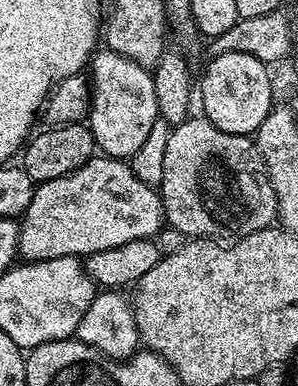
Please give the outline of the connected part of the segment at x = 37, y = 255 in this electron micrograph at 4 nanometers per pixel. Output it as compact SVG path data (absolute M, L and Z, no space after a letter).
M97 154L70 176L37 184L33 189L31 202L20 217L19 223L21 233L17 251L26 261L32 262L60 256L84 258L99 250L109 250L111 246L121 246L123 242L148 240L156 237L166 219L165 207L161 204L161 193L154 185L140 180L124 159Z

